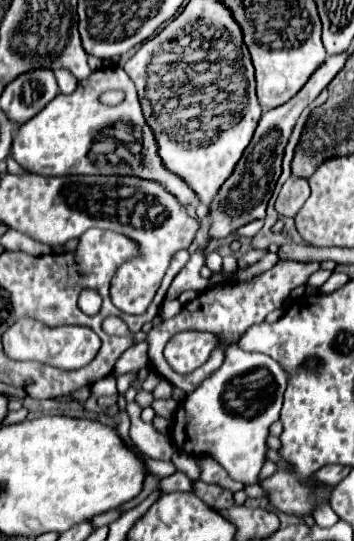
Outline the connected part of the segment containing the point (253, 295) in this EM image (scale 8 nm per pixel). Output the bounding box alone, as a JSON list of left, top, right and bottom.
[148,260,320,394]

